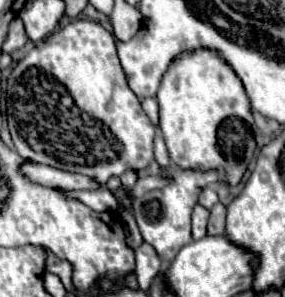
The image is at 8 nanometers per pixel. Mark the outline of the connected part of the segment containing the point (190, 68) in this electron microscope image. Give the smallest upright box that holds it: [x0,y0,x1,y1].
[156,49,254,185]

